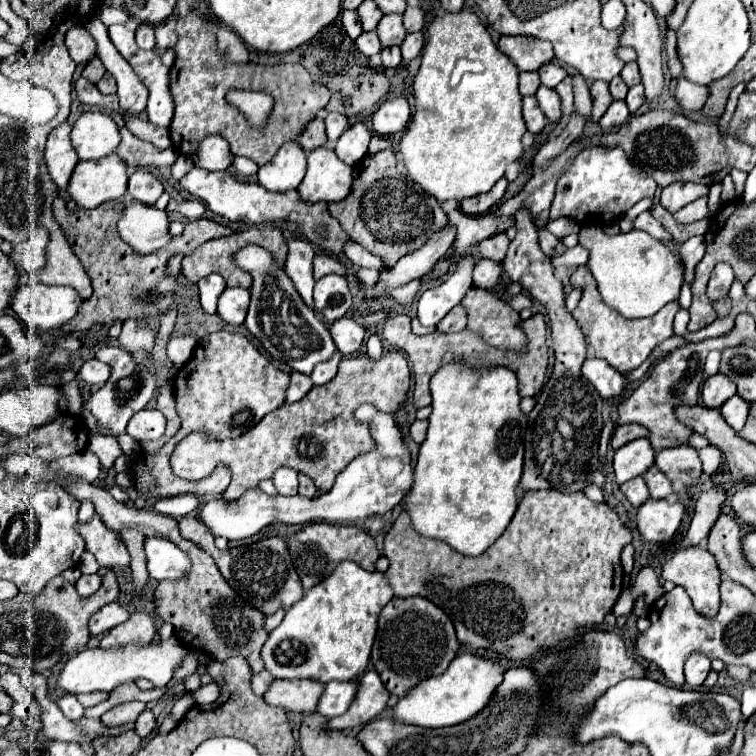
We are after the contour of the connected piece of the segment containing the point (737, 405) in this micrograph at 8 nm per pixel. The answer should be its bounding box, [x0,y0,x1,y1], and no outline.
[720,395,750,431]

